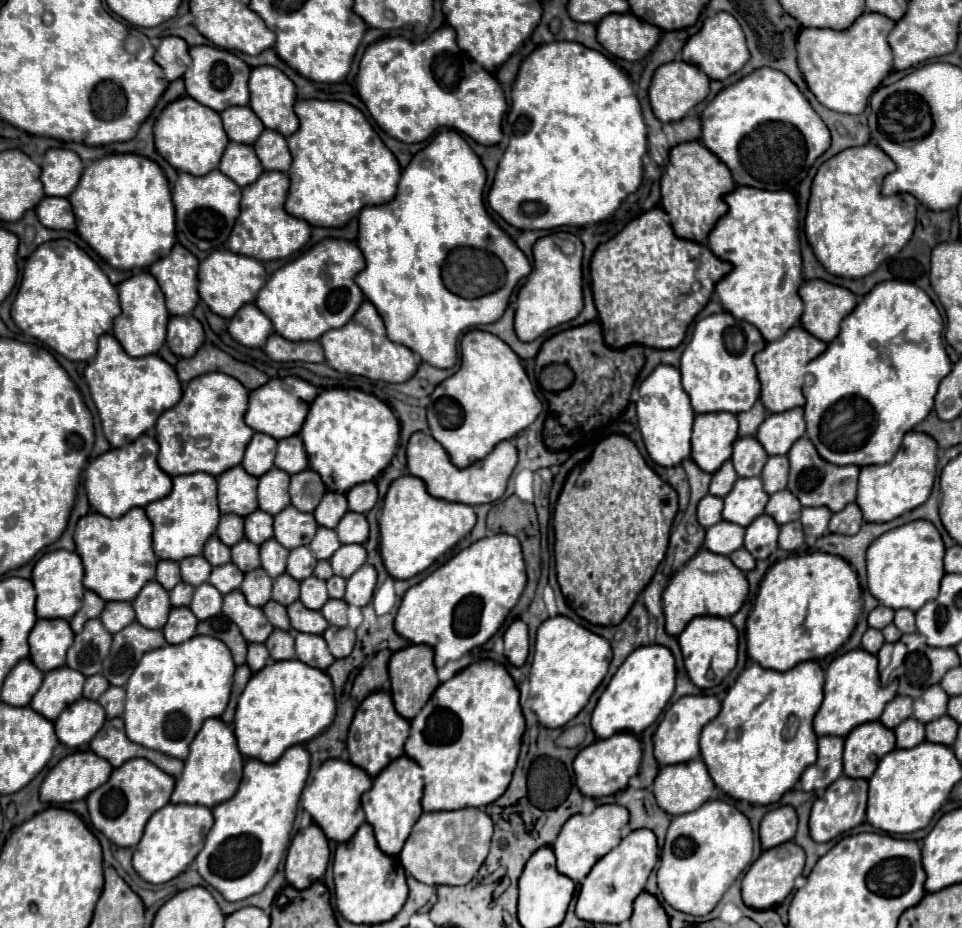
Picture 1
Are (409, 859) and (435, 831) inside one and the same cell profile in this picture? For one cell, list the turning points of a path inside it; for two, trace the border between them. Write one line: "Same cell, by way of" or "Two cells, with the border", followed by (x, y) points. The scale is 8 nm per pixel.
Same cell, by way of (429, 851)

